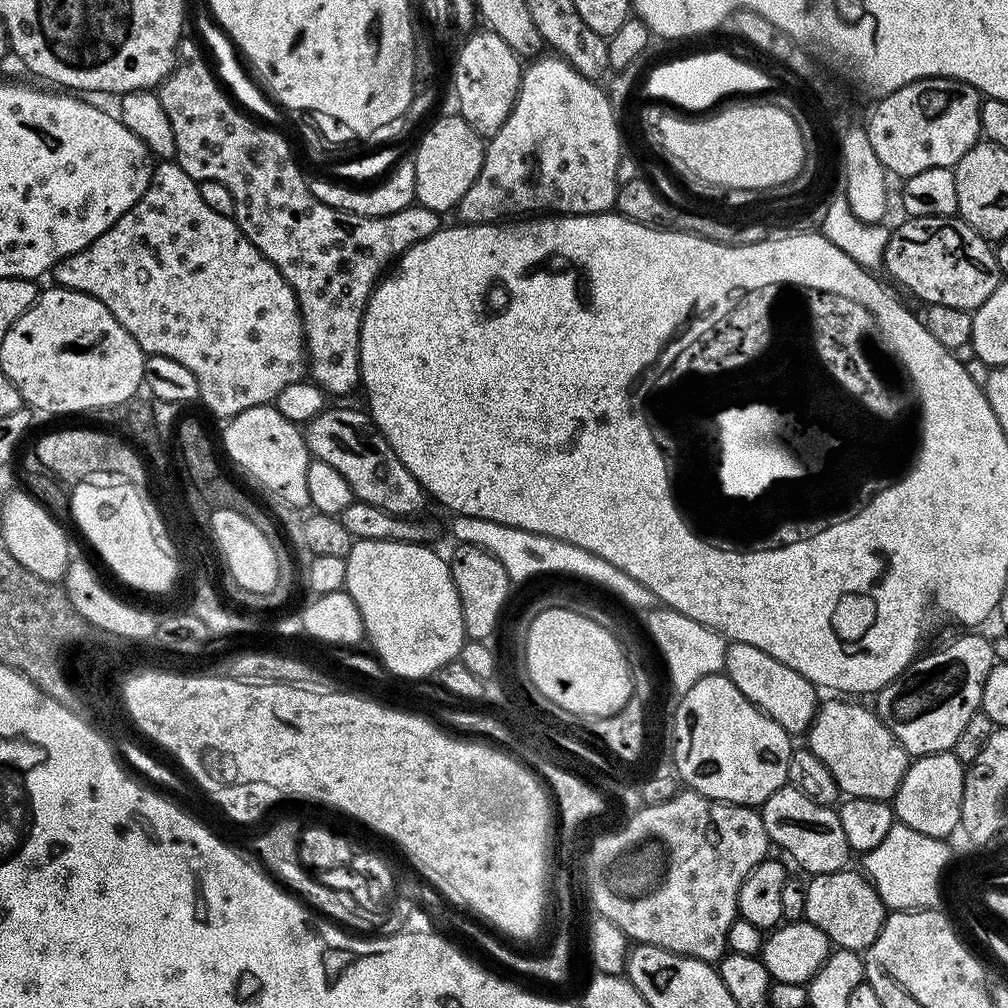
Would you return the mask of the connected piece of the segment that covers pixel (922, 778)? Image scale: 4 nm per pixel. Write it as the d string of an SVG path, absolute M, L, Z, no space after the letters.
M936 752L932 756L921 756L913 759L909 763L894 797L894 811L897 821L918 830L918 834L948 838L952 831L957 831L960 828L965 771L965 765L960 764L958 758L953 756L951 752Z

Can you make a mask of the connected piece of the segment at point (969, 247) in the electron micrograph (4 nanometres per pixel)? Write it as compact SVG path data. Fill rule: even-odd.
M913 216L895 229L891 229L888 245L882 263L883 270L889 272L904 288L909 288L925 305L941 304L974 310L994 294L1001 282L1000 267L996 261L993 245L980 236L964 220L956 216Z

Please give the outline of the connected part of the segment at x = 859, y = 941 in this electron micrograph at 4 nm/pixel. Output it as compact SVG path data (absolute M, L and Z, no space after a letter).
M845 870L834 874L818 874L804 884L804 919L826 934L829 945L851 952L863 952L878 938L886 909L878 890L863 871Z

